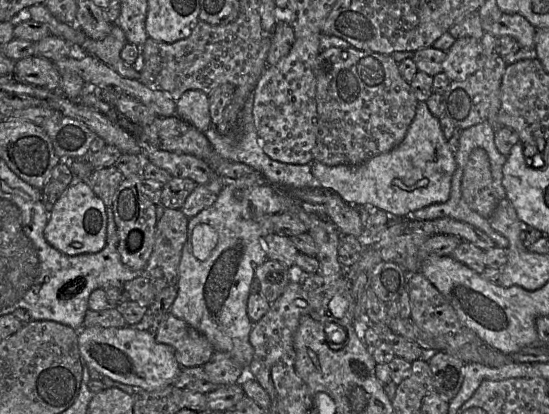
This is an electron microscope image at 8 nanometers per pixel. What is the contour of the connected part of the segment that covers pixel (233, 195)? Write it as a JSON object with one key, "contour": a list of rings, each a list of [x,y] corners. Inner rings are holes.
{"contour":[[[251,175],[227,180],[214,203],[188,220],[188,239],[178,268],[178,293],[169,313],[202,333],[215,351],[230,354],[244,369],[254,354],[249,341],[253,323],[247,314],[247,301],[255,270],[267,260],[264,239],[269,234],[269,217],[297,206],[293,201],[261,176]],[[197,224],[208,225],[218,235],[216,247],[204,261],[193,256],[189,241],[189,232]]]}

